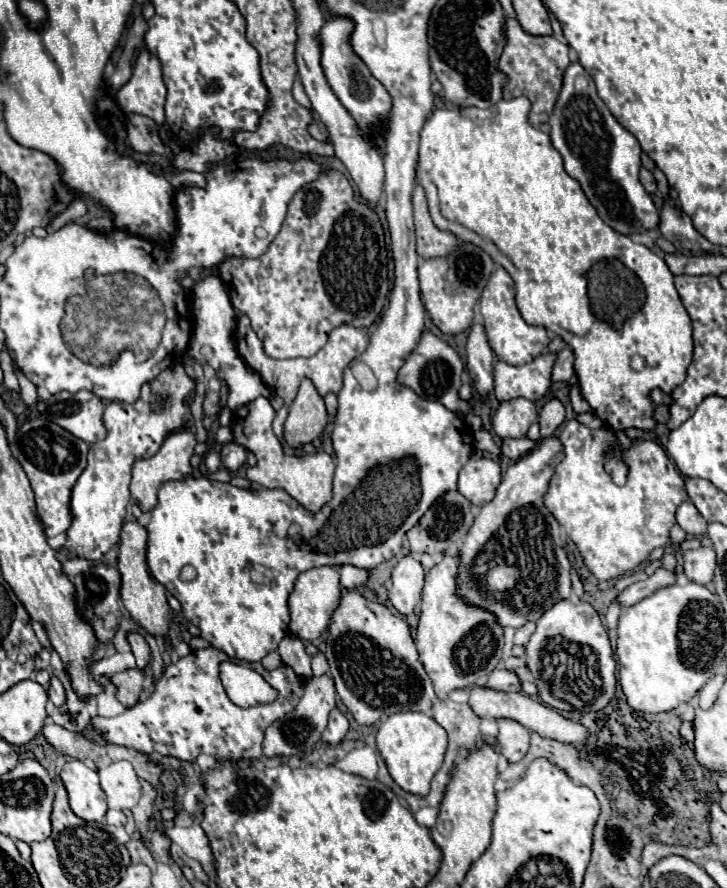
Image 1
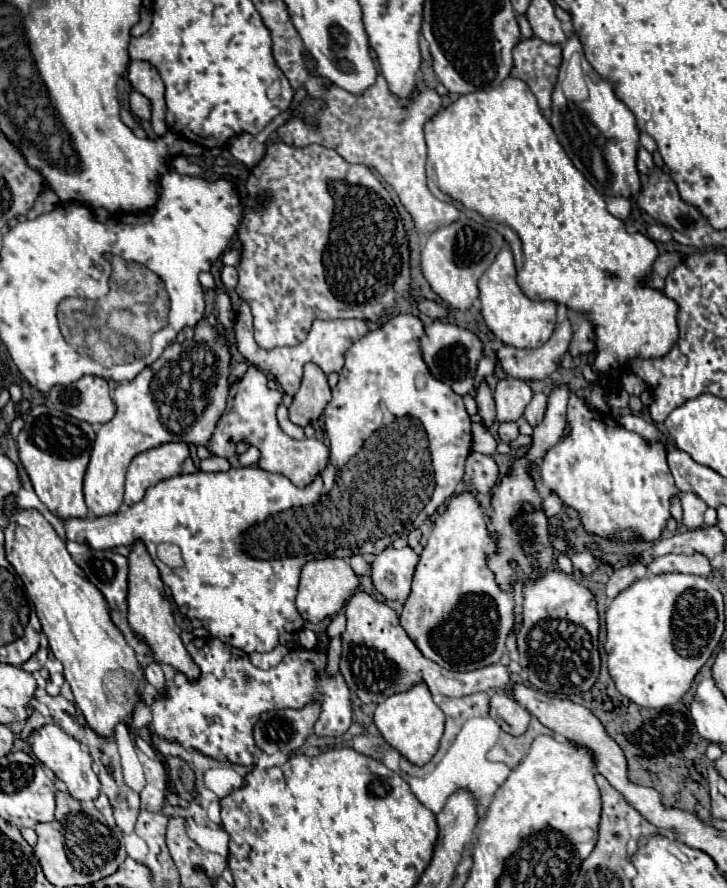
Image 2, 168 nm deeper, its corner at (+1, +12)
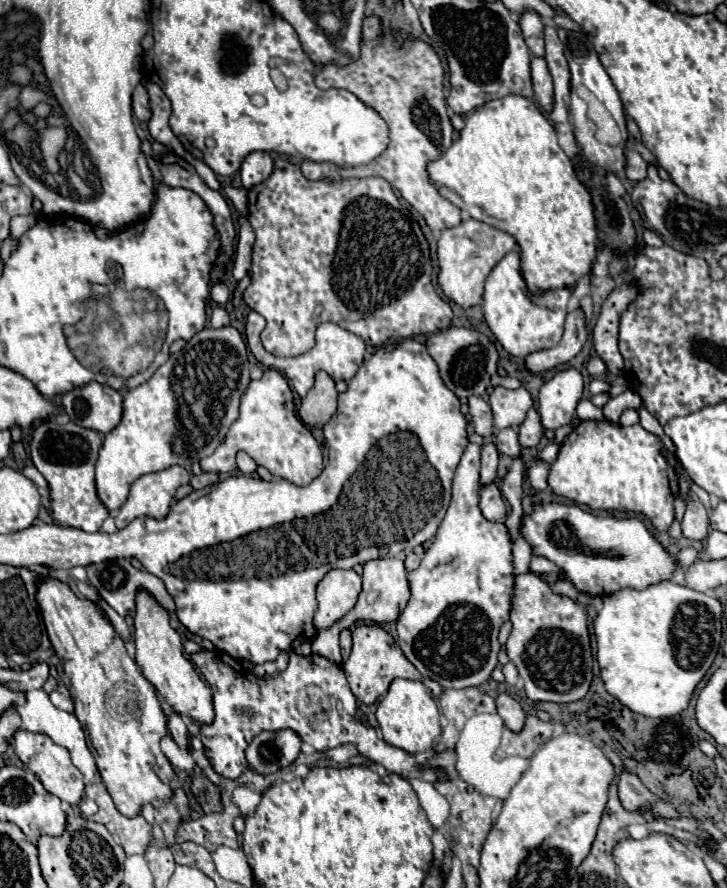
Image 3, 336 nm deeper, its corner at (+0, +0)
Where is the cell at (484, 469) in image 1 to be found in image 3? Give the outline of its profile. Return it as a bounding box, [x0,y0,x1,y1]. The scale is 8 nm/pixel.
[480,483,506,523]

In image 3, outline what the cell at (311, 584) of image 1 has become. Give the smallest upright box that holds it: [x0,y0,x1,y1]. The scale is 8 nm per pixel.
[314,569,362,629]

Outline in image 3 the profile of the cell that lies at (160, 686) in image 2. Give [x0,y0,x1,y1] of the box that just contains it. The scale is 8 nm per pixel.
[168,713,190,749]

